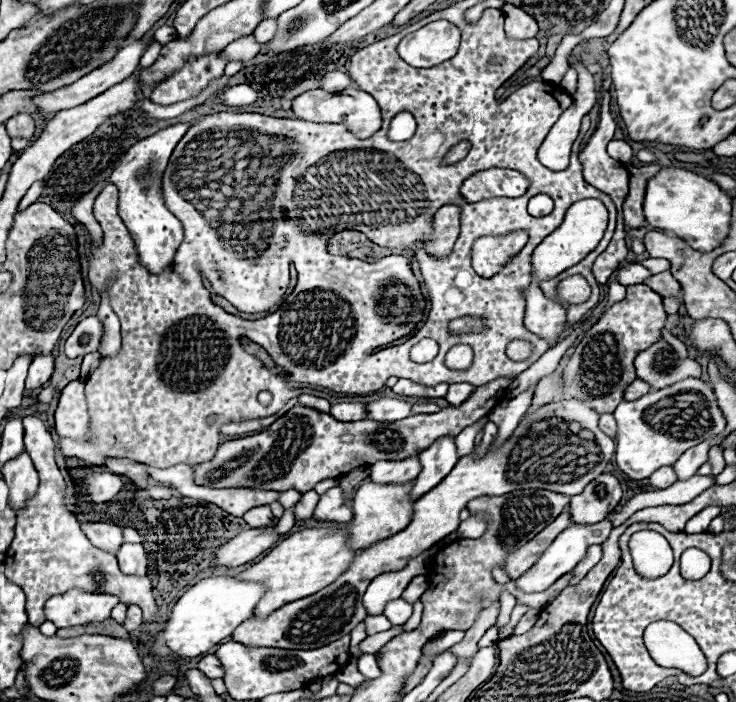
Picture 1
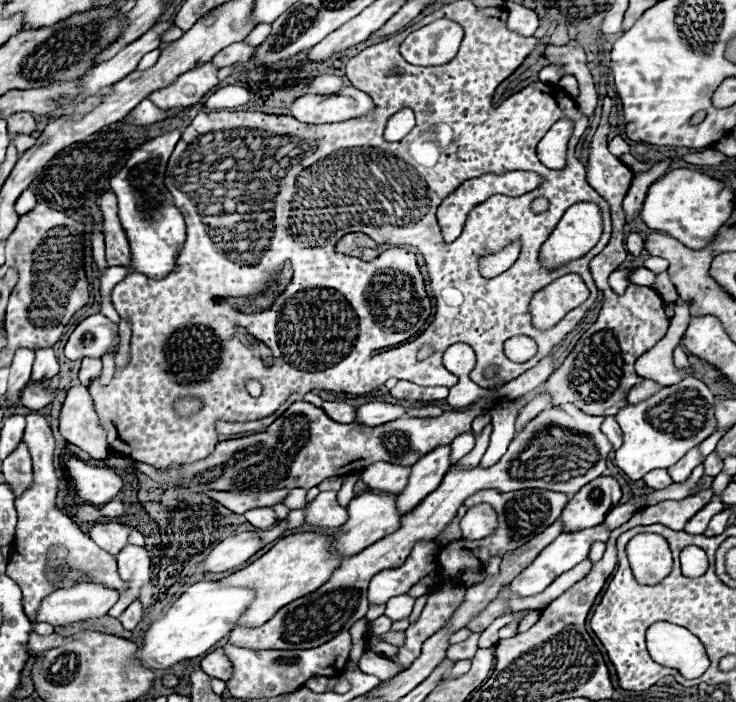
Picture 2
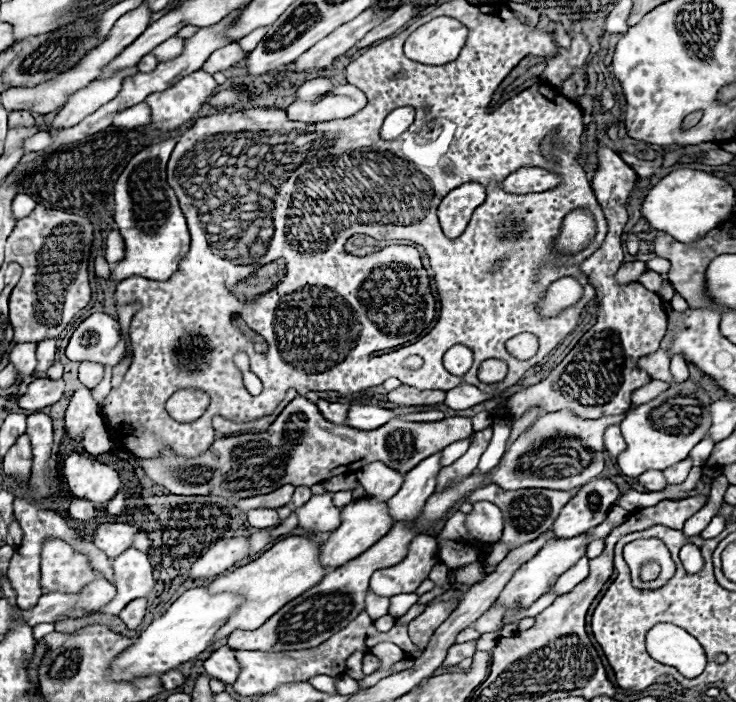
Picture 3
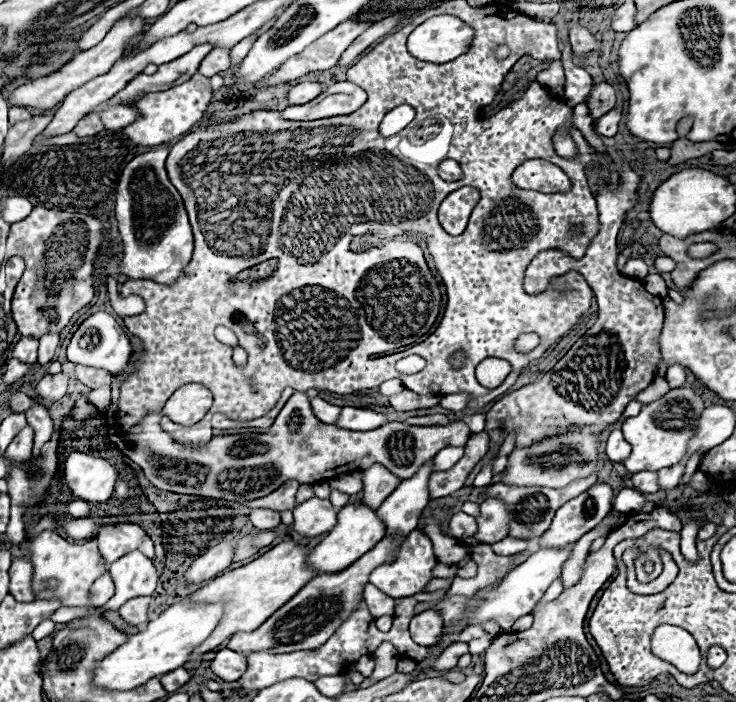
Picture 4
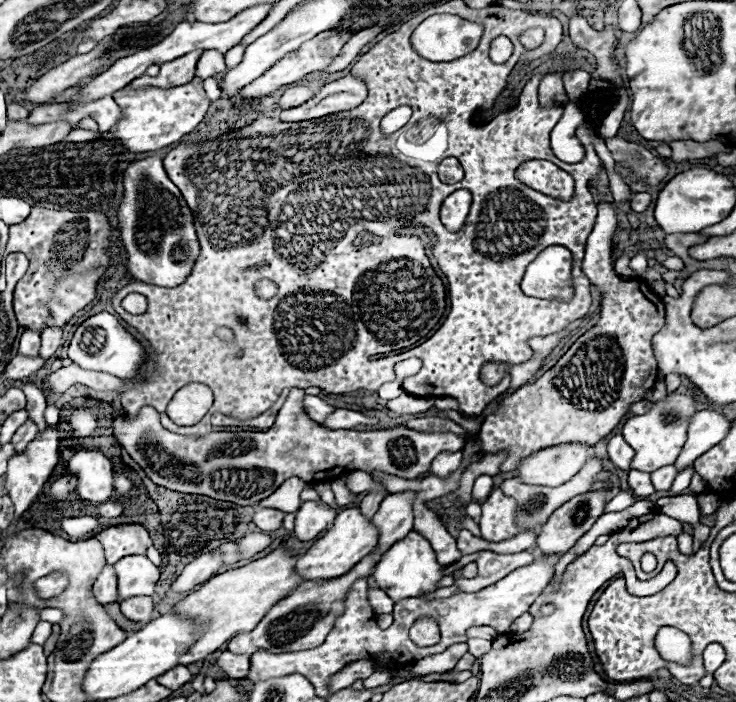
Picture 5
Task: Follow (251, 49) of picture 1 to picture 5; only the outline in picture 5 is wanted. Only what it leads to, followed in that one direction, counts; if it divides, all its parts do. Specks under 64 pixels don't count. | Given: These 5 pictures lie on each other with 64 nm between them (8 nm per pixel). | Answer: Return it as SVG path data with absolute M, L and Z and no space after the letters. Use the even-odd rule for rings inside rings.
M204 50L196 64L196 76L200 76L200 78L216 76L218 72L224 72L224 70L226 70L224 54L220 54L216 50Z

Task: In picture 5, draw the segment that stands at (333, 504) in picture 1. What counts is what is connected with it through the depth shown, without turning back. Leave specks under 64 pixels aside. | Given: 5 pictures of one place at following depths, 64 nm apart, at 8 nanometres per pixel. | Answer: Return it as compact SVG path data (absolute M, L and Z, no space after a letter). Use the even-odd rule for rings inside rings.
M308 500L300 506L300 510L296 512L296 536L304 542L304 540L312 540L316 538L322 530L328 530L334 524L336 518L336 510L332 510L328 504L324 502L314 502Z

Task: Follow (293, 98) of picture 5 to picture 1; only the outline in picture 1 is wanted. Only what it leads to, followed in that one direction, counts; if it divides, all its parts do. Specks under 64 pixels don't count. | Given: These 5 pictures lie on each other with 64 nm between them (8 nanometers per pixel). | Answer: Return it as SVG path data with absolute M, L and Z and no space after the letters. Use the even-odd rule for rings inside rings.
M328 72L324 78L320 78L320 88L326 92L340 92L350 86L350 78L342 72Z

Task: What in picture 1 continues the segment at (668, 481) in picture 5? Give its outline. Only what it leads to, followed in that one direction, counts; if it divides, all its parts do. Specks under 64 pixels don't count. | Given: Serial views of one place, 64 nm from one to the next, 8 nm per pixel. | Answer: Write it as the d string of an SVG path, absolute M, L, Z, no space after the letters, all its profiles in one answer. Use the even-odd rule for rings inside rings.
M708 440L704 444L692 446L688 448L688 452L684 452L684 456L680 456L680 460L672 466L678 480L688 480L696 474L696 470L708 460Z

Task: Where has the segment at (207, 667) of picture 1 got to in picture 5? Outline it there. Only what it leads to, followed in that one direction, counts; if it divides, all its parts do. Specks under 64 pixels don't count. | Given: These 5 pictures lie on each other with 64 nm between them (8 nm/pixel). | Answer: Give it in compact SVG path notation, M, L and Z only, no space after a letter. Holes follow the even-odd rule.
M222 652L218 658L218 666L228 678L246 678L250 674L250 654L232 654L232 652Z

